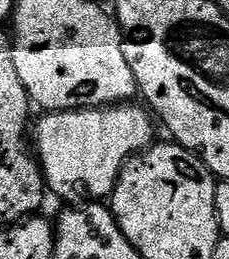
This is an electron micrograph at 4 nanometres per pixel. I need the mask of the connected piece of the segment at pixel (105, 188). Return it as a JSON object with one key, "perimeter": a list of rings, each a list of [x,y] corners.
{"perimeter":[[[135,105],[52,111],[34,124],[33,147],[50,194],[52,191],[57,198],[68,199],[66,202],[71,205],[87,200],[103,201],[110,196],[128,159],[147,150],[156,138],[152,116],[142,106],[131,106]]]}

